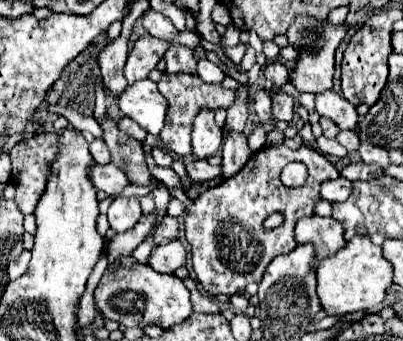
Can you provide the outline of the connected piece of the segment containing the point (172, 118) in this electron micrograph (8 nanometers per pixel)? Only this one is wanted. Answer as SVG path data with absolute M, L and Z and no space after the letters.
M164 73L162 81L158 83L160 93L168 99L170 109L168 109L168 117L164 123L164 129L160 131L160 139L166 147L170 147L176 155L180 157L190 157L192 155L192 145L190 145L190 131L192 131L192 119L194 115L202 109L218 109L224 105L230 105L234 101L234 91L232 89L222 89L220 85L208 85L202 79L188 75L188 73L176 73L176 75L168 75Z

